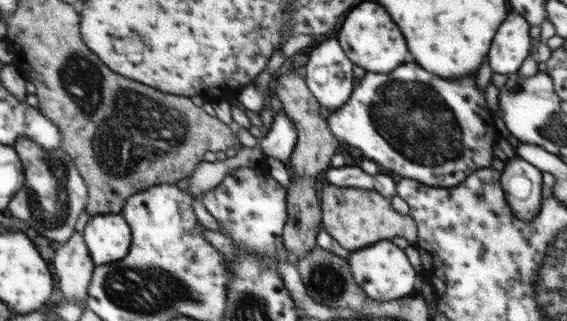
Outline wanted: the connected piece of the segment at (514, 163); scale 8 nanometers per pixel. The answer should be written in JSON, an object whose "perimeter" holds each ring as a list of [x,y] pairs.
{"perimeter":[[[522,158],[505,161],[501,185],[509,211],[522,222],[530,222],[542,205],[543,172]]]}

